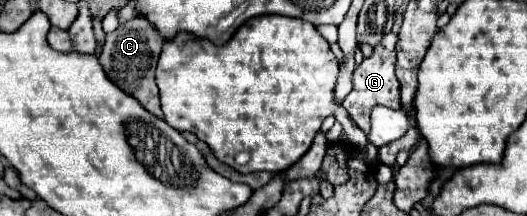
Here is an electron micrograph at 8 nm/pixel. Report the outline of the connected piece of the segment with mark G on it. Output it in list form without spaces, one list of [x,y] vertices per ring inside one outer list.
[[[388,32],[382,42],[378,46],[374,46],[374,52],[372,56],[364,58],[362,64],[354,70],[354,88],[352,92],[344,98],[342,106],[348,110],[350,118],[358,124],[358,128],[368,136],[370,134],[370,112],[376,104],[382,104],[382,106],[388,106],[388,108],[394,108],[398,110],[402,104],[400,104],[400,84],[398,84],[398,78],[395,74],[396,63],[396,34],[394,32]]]

